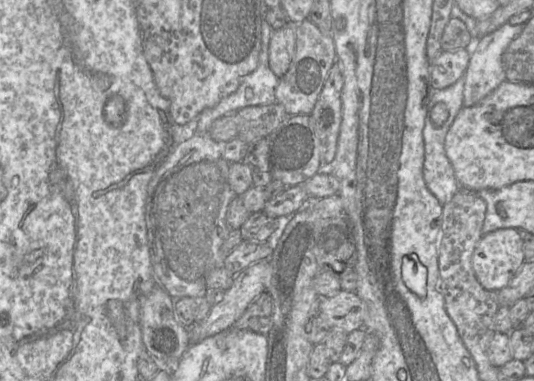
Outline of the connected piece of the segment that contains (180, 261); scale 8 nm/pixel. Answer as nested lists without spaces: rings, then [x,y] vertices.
[[[263,19],[262,47],[257,68],[242,79],[236,91],[195,118],[198,120],[196,135],[175,144],[149,183],[146,223],[151,265],[157,283],[173,299],[205,296],[207,272],[224,266],[221,246],[225,239],[218,234],[216,218],[219,208],[227,210],[230,202],[239,195],[229,185],[230,163],[222,156],[223,143],[214,140],[209,129],[216,119],[226,114],[236,114],[241,108],[277,102],[275,91],[280,77],[269,66],[271,36],[271,26]]]

